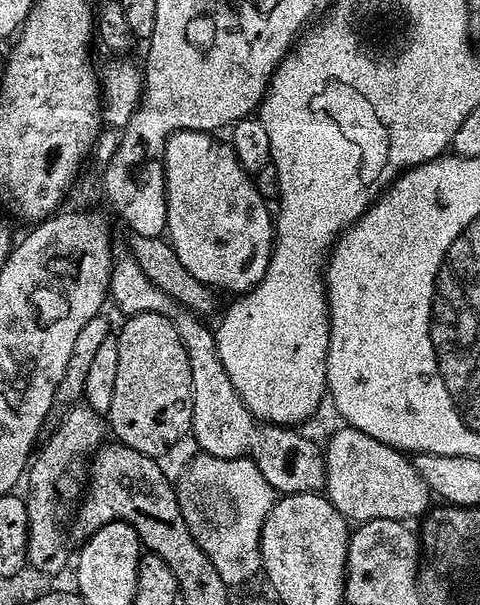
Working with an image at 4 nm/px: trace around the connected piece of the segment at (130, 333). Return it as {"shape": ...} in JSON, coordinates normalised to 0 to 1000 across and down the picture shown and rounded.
{"shape":[[[281,517],[258,526],[260,532],[252,537],[252,545],[240,550],[244,559],[244,572],[248,574],[248,607],[240,612],[240,648],[231,651],[231,673],[223,684],[223,702],[250,734],[273,739],[281,745],[290,745],[308,755],[329,759],[342,757],[342,749],[350,745],[358,736],[375,732],[383,722],[396,721],[402,701],[398,699],[398,666],[402,664],[402,648],[398,646],[398,600],[390,597],[390,580],[381,574],[381,560],[373,560],[373,547],[365,547],[365,540],[346,524],[329,517]]]}

